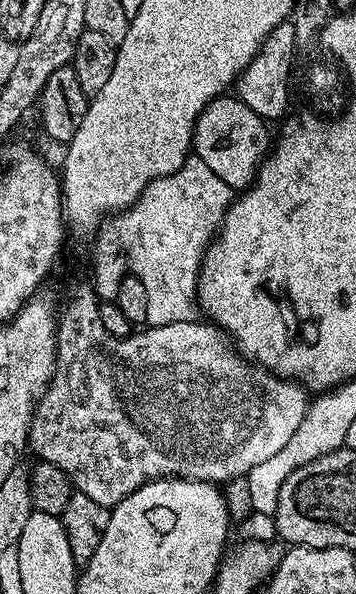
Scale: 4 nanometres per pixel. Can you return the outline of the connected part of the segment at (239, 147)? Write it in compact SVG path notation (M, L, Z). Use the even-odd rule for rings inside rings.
M223 96L214 98L200 112L200 116L194 125L194 140L192 143L193 153L224 184L228 184L231 191L241 192L246 189L258 173L258 167L266 159L272 145L272 130L266 119L256 116L248 104L244 104L237 96Z

